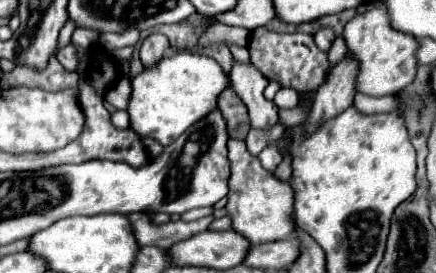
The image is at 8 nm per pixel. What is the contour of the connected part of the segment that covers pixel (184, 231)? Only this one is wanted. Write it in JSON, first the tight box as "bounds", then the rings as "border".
{"bounds":[127,212,213,250],"border":[[[143,212],[127,214],[127,218],[131,222],[131,228],[133,228],[133,234],[135,234],[139,246],[159,246],[163,250],[167,250],[175,242],[187,240],[199,232],[205,232],[209,228],[209,224],[213,222],[213,216],[205,216],[195,222],[175,220],[175,222],[167,222],[167,224],[151,224],[147,214],[143,214]]]}

